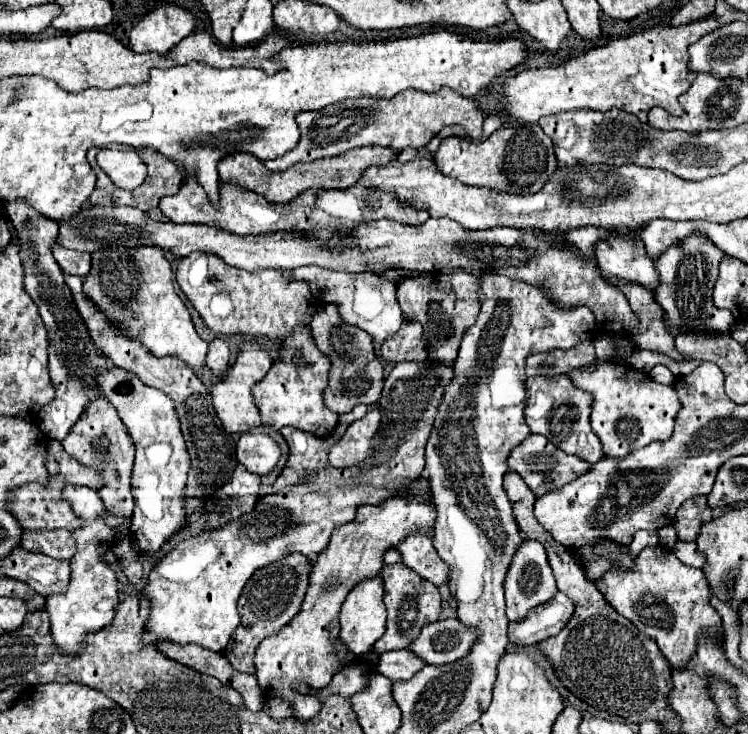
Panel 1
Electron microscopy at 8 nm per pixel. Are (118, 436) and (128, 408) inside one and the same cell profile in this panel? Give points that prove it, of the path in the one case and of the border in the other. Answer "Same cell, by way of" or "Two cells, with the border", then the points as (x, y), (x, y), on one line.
Two cells, with the border (101, 394), (105, 395), (105, 398), (117, 409), (119, 418), (127, 427), (136, 448), (131, 476), (131, 490), (133, 500), (135, 501), (132, 515)

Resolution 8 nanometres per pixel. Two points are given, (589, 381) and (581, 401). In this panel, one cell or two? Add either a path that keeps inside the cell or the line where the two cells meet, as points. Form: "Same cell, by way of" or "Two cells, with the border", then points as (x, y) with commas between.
Two cells, with the border (566, 373), (576, 389), (580, 388), (592, 396), (590, 425), (593, 432), (599, 437), (605, 456)

